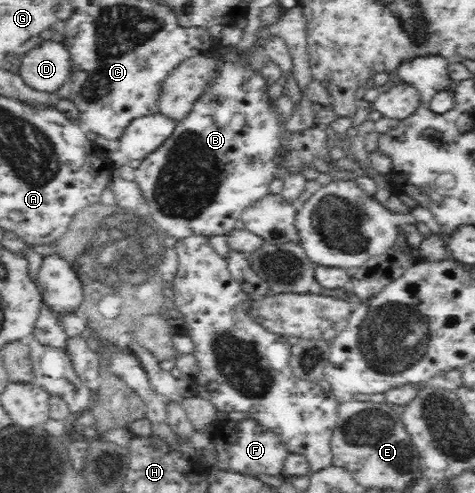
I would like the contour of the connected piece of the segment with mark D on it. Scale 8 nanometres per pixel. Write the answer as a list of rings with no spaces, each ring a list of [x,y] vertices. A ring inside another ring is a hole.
[[[56,40],[44,41],[34,52],[23,58],[19,74],[30,89],[52,93],[61,89],[73,72],[73,62],[67,46]]]

